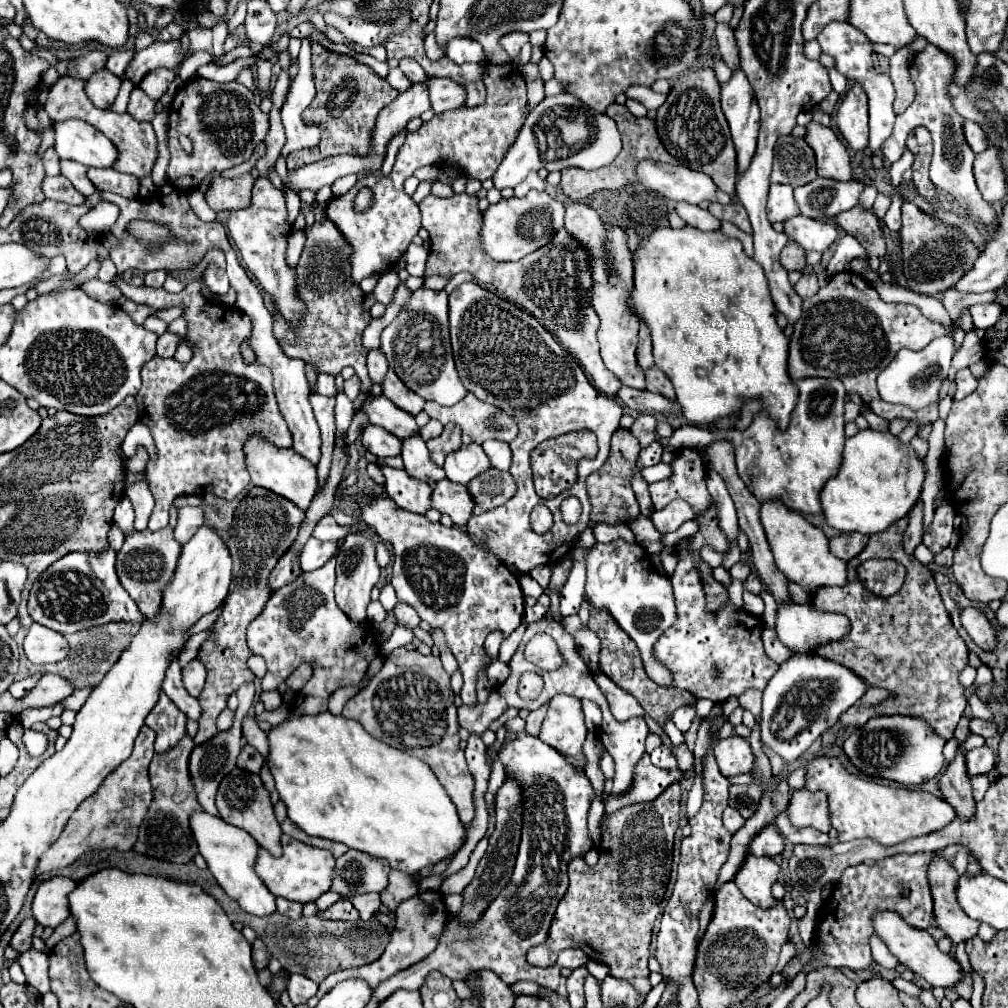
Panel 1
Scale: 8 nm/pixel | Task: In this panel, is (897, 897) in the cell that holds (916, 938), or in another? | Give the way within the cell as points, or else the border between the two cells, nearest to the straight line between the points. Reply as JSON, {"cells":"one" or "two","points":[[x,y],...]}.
{"cells":"two","points":[[875,934],[874,927],[872,926],[872,916],[876,910],[896,911],[901,914],[901,917],[909,925],[927,930]]}

